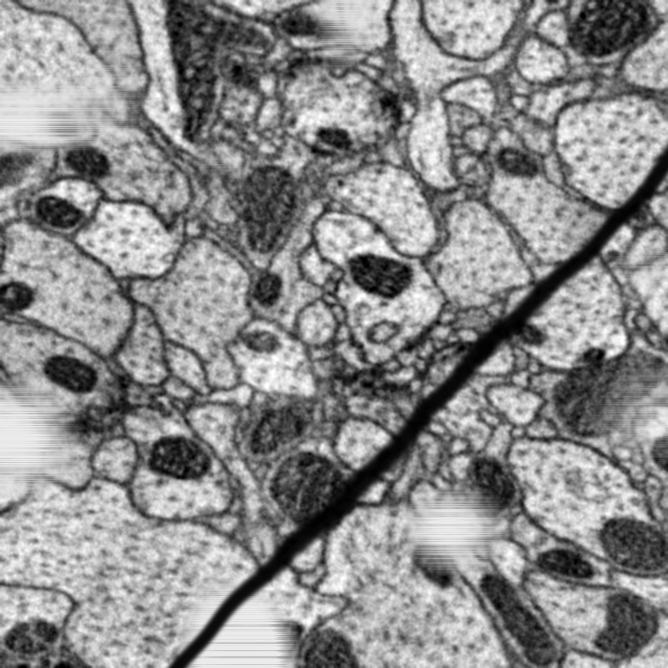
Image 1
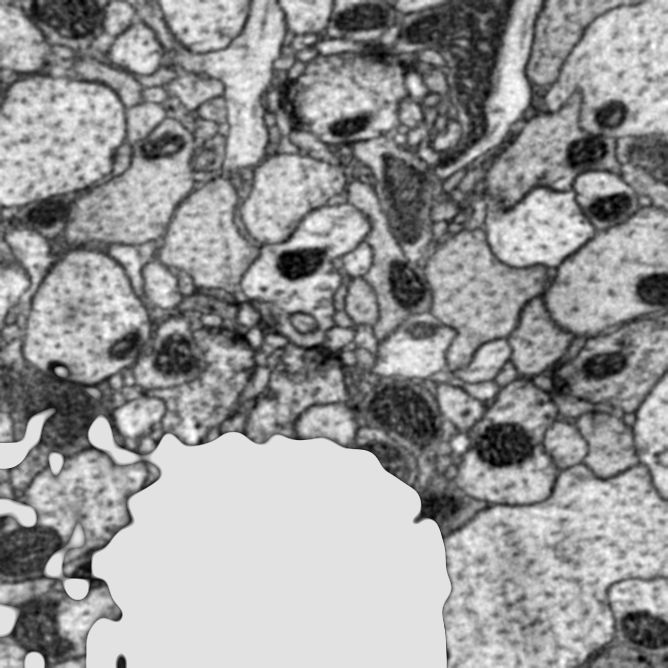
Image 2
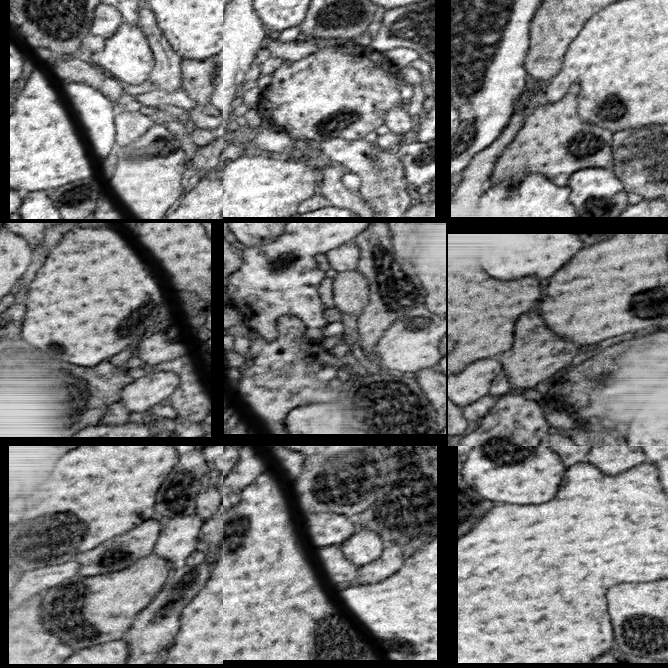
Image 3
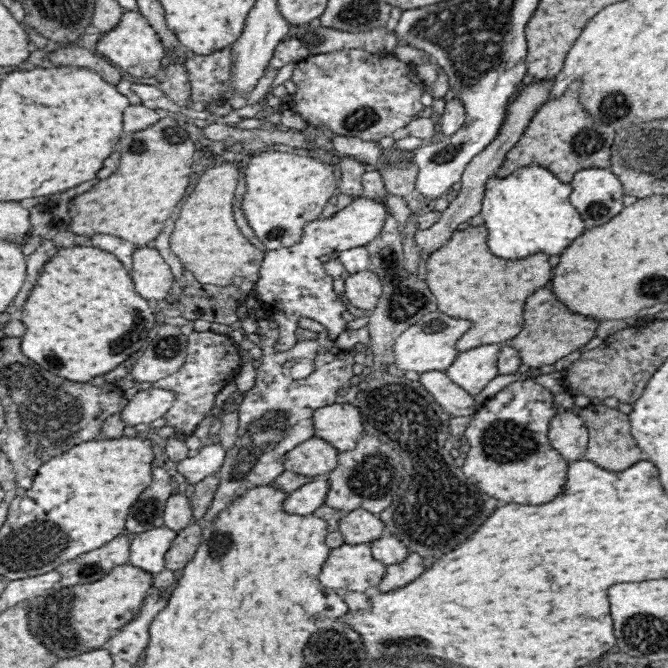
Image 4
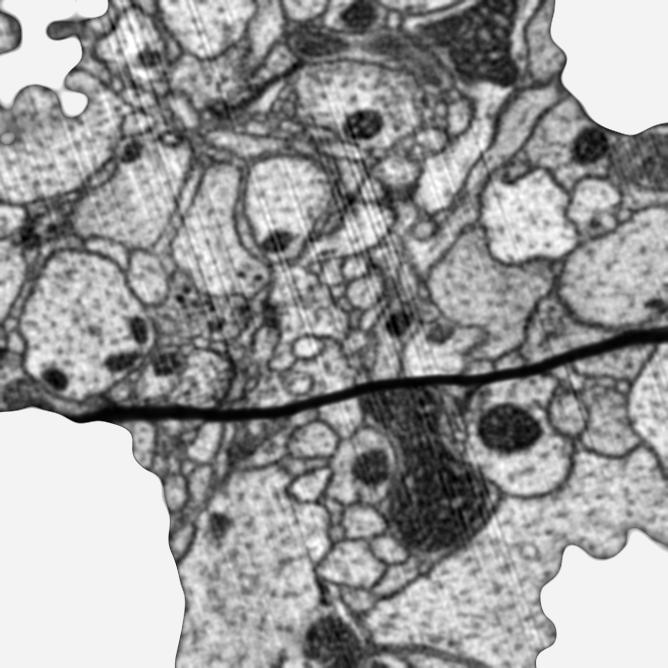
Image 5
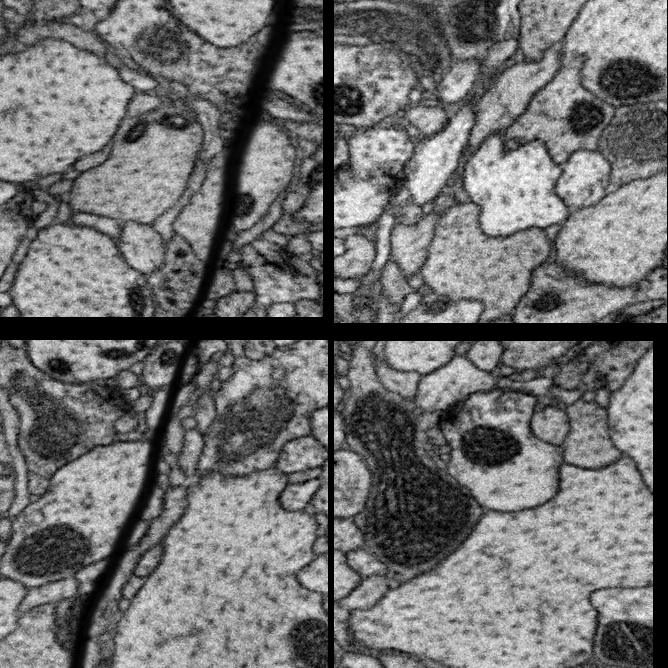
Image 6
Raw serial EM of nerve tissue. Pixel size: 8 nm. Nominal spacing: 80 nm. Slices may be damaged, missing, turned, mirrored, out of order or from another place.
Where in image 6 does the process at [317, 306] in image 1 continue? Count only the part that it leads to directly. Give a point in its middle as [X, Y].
[359, 255]

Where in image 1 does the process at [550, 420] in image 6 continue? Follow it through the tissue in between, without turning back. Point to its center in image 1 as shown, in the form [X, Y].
[116, 459]

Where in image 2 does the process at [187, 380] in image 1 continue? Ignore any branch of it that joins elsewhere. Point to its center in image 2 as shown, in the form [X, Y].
[486, 362]

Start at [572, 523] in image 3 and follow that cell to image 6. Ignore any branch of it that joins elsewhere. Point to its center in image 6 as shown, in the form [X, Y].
[512, 604]

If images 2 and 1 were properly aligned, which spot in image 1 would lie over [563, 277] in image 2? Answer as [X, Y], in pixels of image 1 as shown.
[110, 283]

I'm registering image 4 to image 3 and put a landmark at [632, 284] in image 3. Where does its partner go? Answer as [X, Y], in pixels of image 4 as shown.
[639, 268]

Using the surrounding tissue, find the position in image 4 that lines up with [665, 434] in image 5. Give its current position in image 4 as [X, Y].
[666, 445]

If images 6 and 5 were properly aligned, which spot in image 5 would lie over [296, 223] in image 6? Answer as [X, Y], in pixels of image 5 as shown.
[327, 255]

